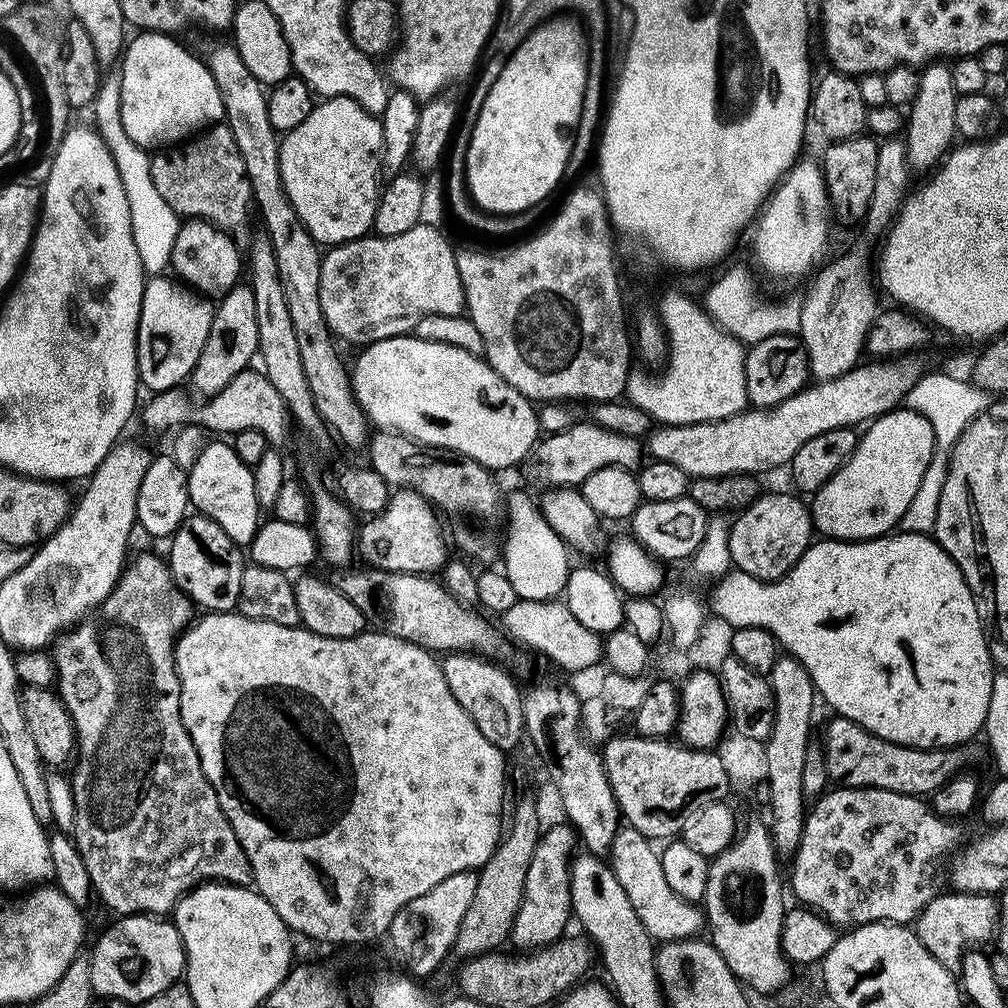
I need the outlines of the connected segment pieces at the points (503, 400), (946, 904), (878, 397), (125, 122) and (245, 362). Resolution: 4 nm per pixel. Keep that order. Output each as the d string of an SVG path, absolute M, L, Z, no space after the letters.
M414 334L379 340L378 342L367 345L361 352L364 353L357 358L356 365L351 365L350 368L352 392L356 396L356 400L360 404L360 408L365 416L368 417L369 421L371 421L377 429L400 432L404 436L409 436L412 440L417 440L419 444L429 444L432 448L448 448L452 452L461 452L463 456L474 458L482 467L489 470L497 470L496 468L512 468L515 464L518 464L518 466L523 465L532 455L542 432L537 409L533 401L527 400L521 392L514 390L514 386L507 384L506 381L488 365L487 360L470 354L458 346L450 346L442 342L426 342L425 340L419 340Z
M958 892L933 896L932 901L918 913L914 921L914 931L926 950L942 962L942 966L953 974L959 973L960 962L964 959L964 928L976 928L977 945L984 946L988 939L995 937L1000 923L1000 905L997 897L979 892Z
M910 356L872 360L838 378L807 385L770 408L743 410L718 421L657 427L647 437L647 451L653 459L674 463L690 478L757 475L791 463L793 457L803 451L806 442L814 437L832 429L863 425L893 411L922 375L922 369L913 360Z
M140 30L135 33L137 36L127 41L126 47L122 53L122 59L118 64L118 71L121 74L121 118L122 126L126 130L126 134L134 143L141 146L149 146L148 144L160 144L156 146L168 146L173 142L183 142L201 132L205 128L211 128L212 125L221 123L224 120L224 107L222 106L222 94L218 94L218 82L214 82L214 78L210 74L207 63L203 59L200 60L192 52L187 52L182 45L179 44L175 35L166 32L150 32Z
M244 282L237 283L235 288L231 288L222 297L219 304L212 314L210 334L206 334L206 346L202 346L202 354L198 354L198 362L190 377L191 391L200 398L218 394L235 375L253 363L252 359L257 359L260 351L258 313L251 287Z

